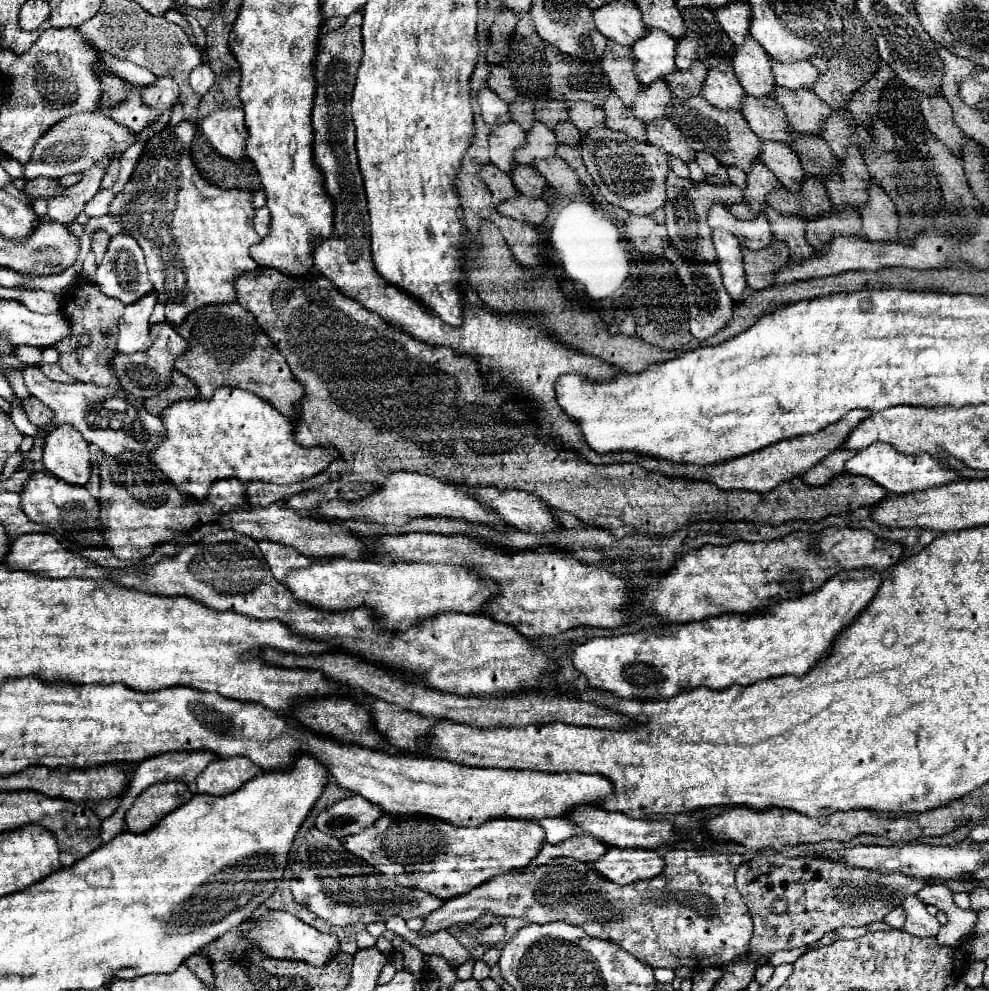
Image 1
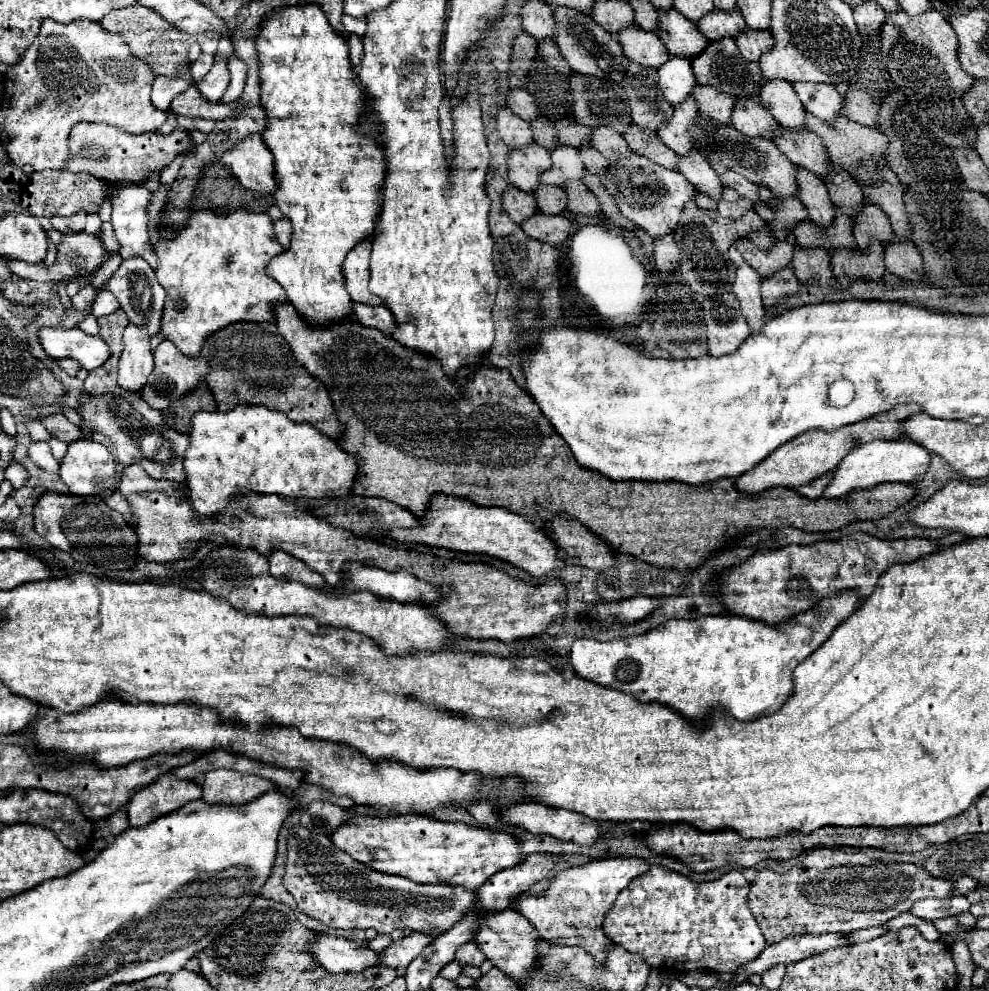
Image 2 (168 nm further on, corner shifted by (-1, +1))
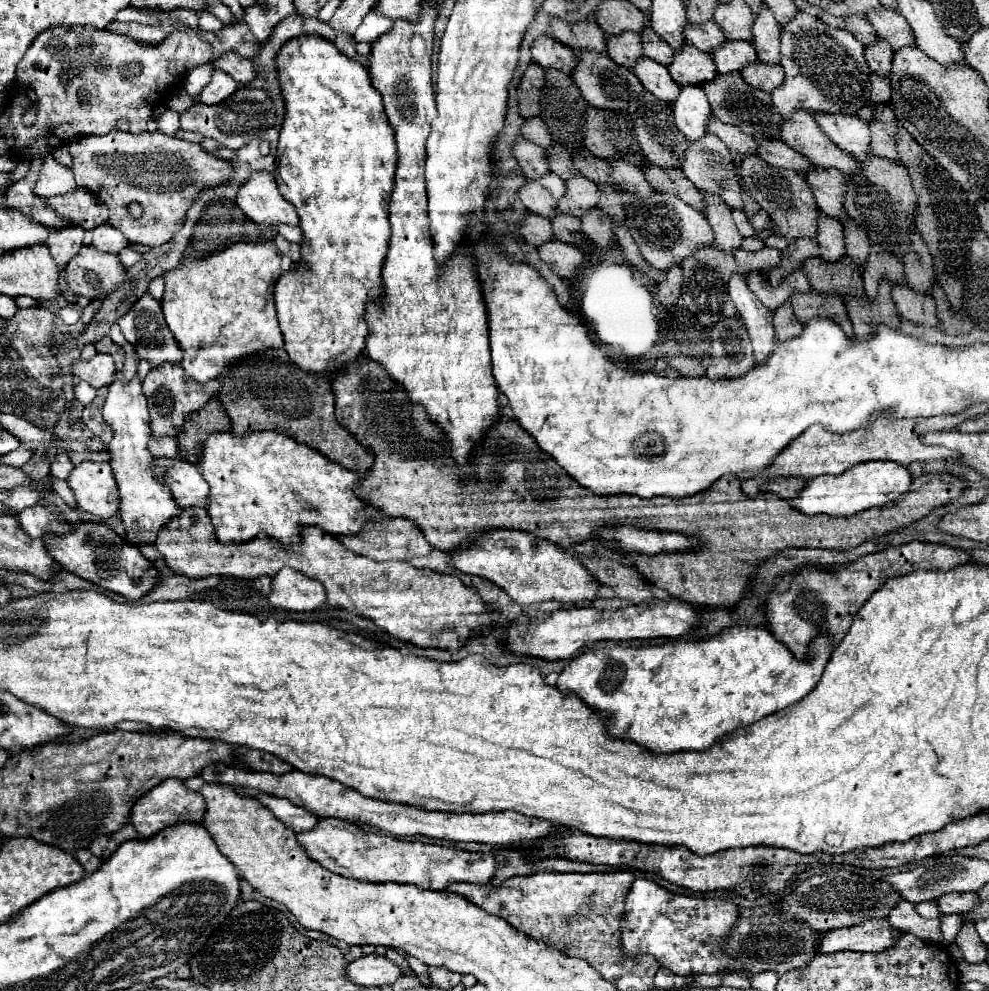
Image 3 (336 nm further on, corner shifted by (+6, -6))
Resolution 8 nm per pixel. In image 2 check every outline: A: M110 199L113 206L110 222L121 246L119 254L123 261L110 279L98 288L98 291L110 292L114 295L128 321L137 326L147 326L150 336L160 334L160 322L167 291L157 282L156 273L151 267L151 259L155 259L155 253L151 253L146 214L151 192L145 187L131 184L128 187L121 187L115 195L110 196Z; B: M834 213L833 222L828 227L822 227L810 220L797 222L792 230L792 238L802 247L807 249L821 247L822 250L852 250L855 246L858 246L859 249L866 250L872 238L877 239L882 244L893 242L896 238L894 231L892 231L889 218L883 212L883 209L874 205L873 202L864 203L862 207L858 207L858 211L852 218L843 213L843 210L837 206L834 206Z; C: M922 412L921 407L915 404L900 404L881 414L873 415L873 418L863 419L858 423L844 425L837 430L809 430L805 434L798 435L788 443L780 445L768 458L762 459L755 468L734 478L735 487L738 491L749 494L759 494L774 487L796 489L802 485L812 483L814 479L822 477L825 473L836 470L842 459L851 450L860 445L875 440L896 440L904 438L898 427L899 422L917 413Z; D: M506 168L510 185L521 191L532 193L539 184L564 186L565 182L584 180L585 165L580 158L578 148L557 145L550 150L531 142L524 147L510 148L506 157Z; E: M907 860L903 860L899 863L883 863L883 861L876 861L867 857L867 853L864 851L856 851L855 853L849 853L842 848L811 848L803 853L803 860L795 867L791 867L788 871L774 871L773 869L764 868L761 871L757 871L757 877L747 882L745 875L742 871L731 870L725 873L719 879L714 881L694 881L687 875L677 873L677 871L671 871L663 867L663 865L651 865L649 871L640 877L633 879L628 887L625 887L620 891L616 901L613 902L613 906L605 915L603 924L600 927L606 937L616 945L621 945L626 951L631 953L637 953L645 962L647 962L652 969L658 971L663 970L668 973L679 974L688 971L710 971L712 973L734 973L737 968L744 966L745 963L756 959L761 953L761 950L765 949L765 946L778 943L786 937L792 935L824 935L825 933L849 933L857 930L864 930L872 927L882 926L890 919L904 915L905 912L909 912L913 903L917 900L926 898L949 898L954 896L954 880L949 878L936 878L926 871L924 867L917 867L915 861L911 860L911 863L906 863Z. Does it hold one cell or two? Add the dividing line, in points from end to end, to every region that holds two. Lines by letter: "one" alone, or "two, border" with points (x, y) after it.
A: two, border (123, 259), (138, 255), (150, 265)
B: two, border (852, 218), (852, 237), (856, 245)
C: one
D: two, border (549, 150), (548, 154), (551, 165), (539, 175), (540, 183)
E: two, border (749, 883), (747, 893), (749, 910), (767, 944)

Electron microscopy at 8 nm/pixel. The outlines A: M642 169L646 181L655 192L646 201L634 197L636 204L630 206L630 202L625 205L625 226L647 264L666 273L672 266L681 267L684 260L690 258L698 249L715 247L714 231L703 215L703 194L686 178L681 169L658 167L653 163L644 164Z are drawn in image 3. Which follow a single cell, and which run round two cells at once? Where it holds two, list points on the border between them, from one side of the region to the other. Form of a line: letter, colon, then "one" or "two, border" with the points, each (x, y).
A: two, border (655, 191), (677, 195), (702, 213)

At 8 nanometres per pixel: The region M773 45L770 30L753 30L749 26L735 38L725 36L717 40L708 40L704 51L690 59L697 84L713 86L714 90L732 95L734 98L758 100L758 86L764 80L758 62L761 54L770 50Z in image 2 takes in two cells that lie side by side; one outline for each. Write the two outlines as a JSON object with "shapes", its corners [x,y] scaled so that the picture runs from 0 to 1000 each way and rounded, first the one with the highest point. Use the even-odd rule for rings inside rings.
{"shapes":[[[[754,27],[742,38],[751,59],[757,63],[767,63],[769,54],[783,45],[779,30],[761,30]]],[[[733,36],[725,40],[716,40],[712,51],[700,58],[698,62],[705,85],[721,87],[722,91],[740,96],[742,99],[766,101],[766,87],[772,81],[772,76],[766,63],[757,63],[750,58],[742,37]]]]}

